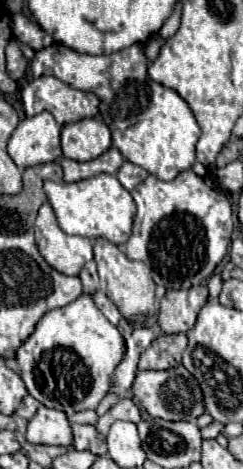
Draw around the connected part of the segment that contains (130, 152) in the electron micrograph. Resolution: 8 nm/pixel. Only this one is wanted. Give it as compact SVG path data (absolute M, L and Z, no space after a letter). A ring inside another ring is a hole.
M53 43L51 47L37 51L35 57L31 59L33 77L53 75L73 89L95 93L101 101L101 117L103 117L105 125L111 129L113 147L117 147L127 161L143 167L145 171L149 171L151 175L159 177L163 181L171 181L195 163L195 143L201 137L201 129L199 129L189 105L173 89L163 87L149 79L147 65L149 63L143 53L143 45L131 45L131 47L115 51L111 55L85 55L85 53L77 53L69 47L65 47L61 43Z

